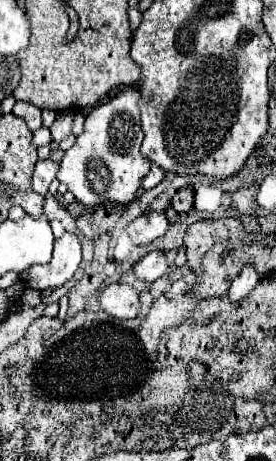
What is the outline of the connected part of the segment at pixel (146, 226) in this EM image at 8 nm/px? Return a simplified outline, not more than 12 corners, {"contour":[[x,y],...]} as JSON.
{"contour":[[147,211],[125,231],[135,245],[165,235],[161,211]]}

